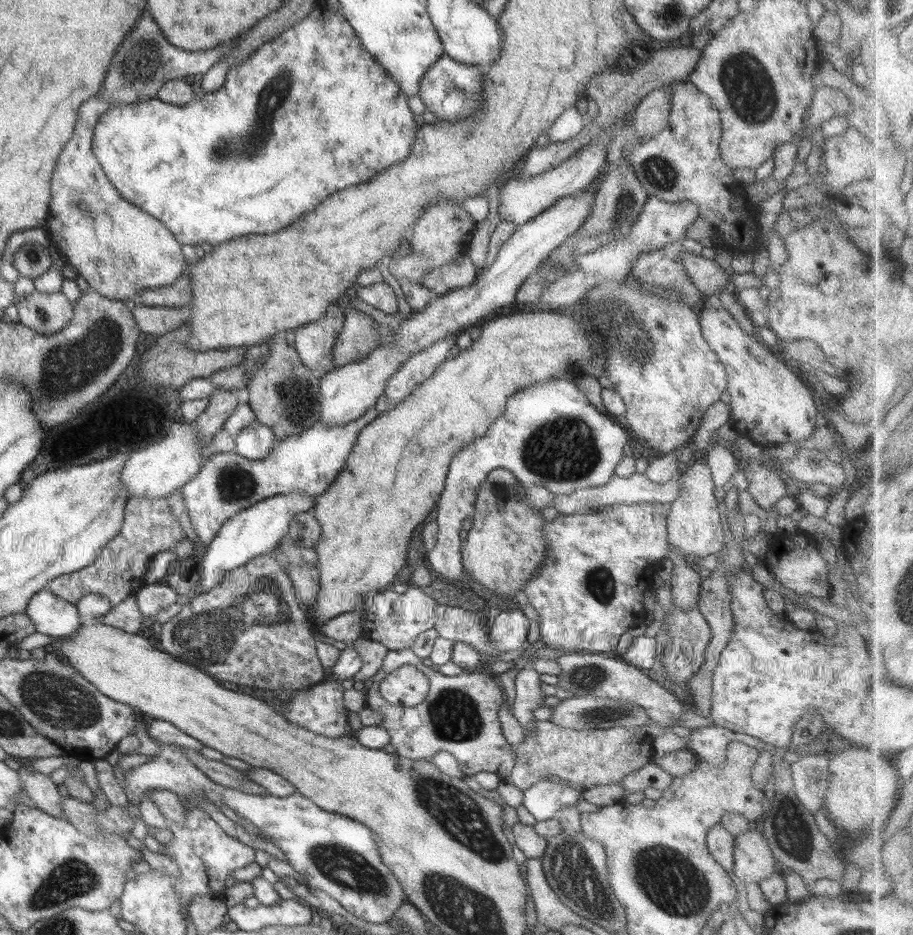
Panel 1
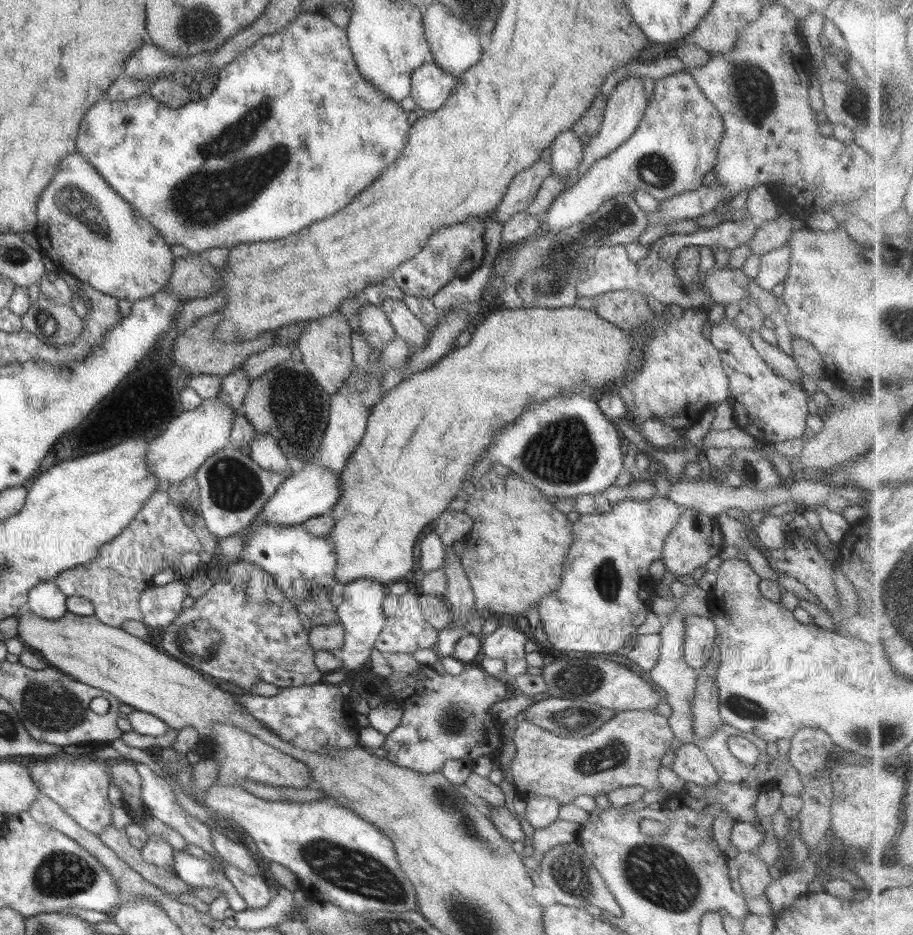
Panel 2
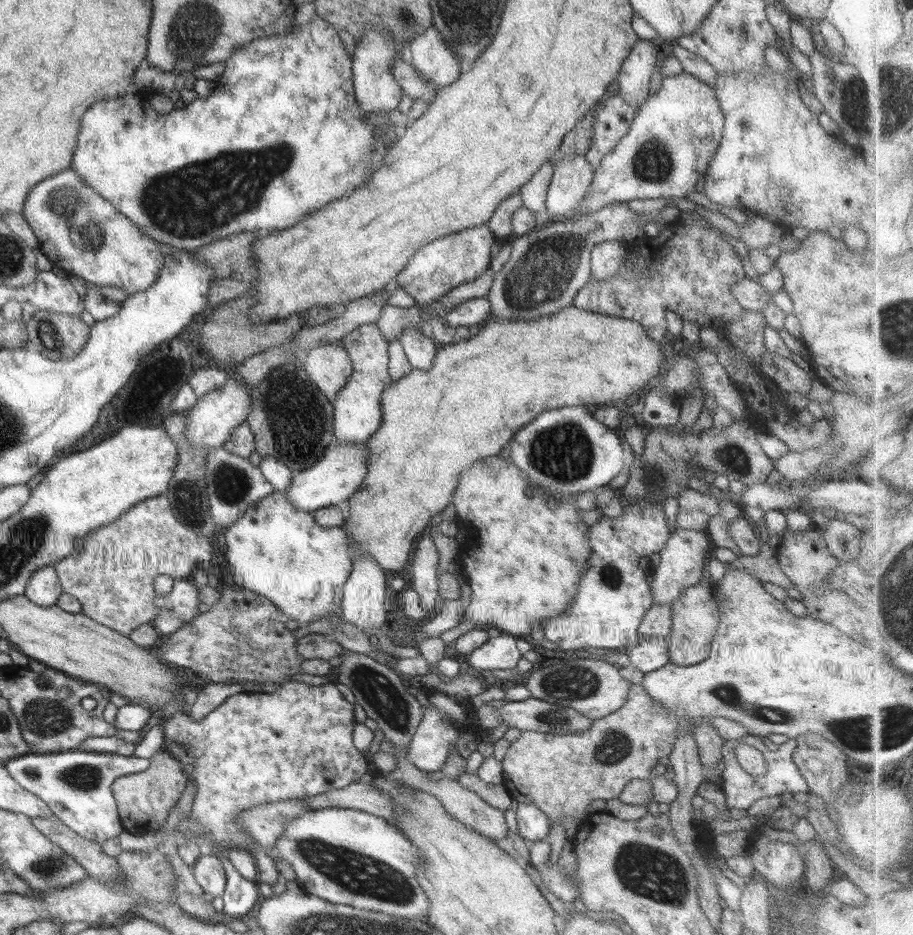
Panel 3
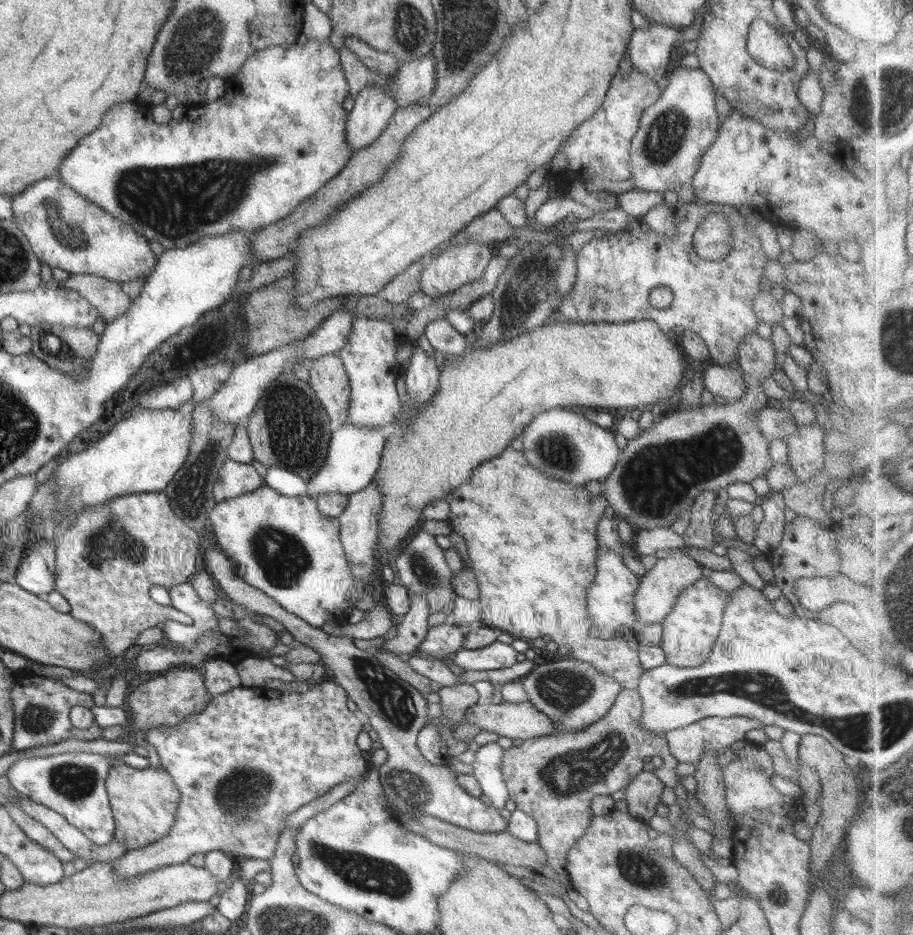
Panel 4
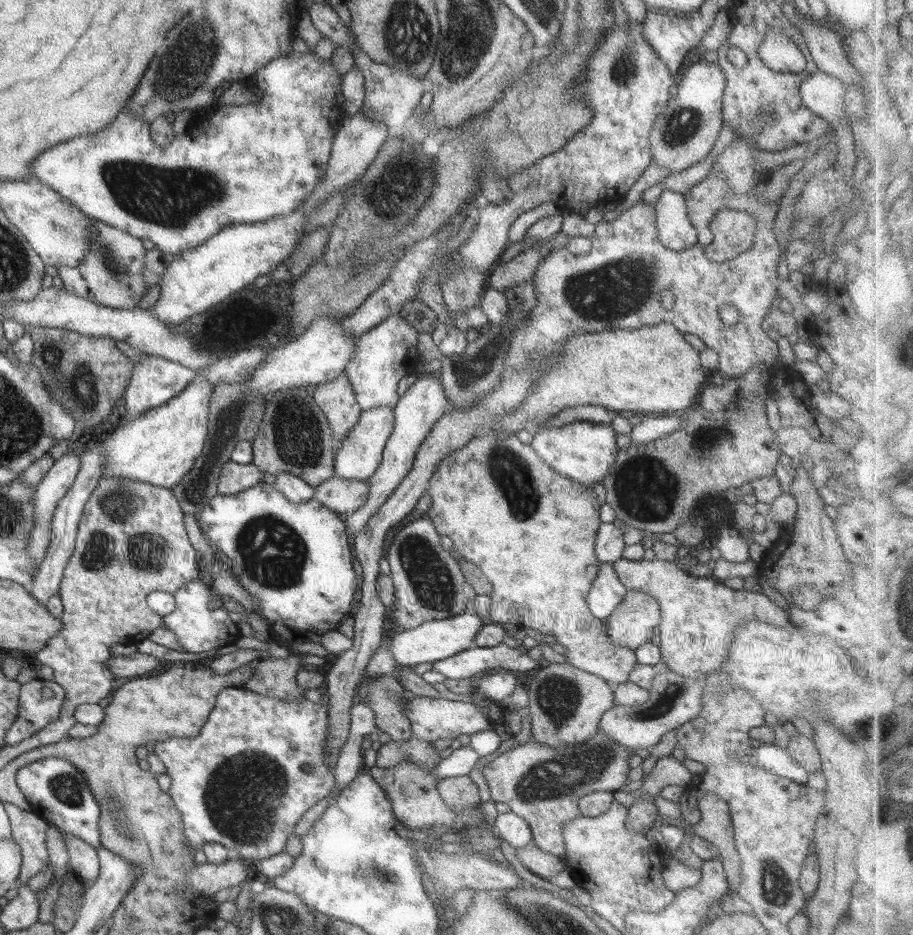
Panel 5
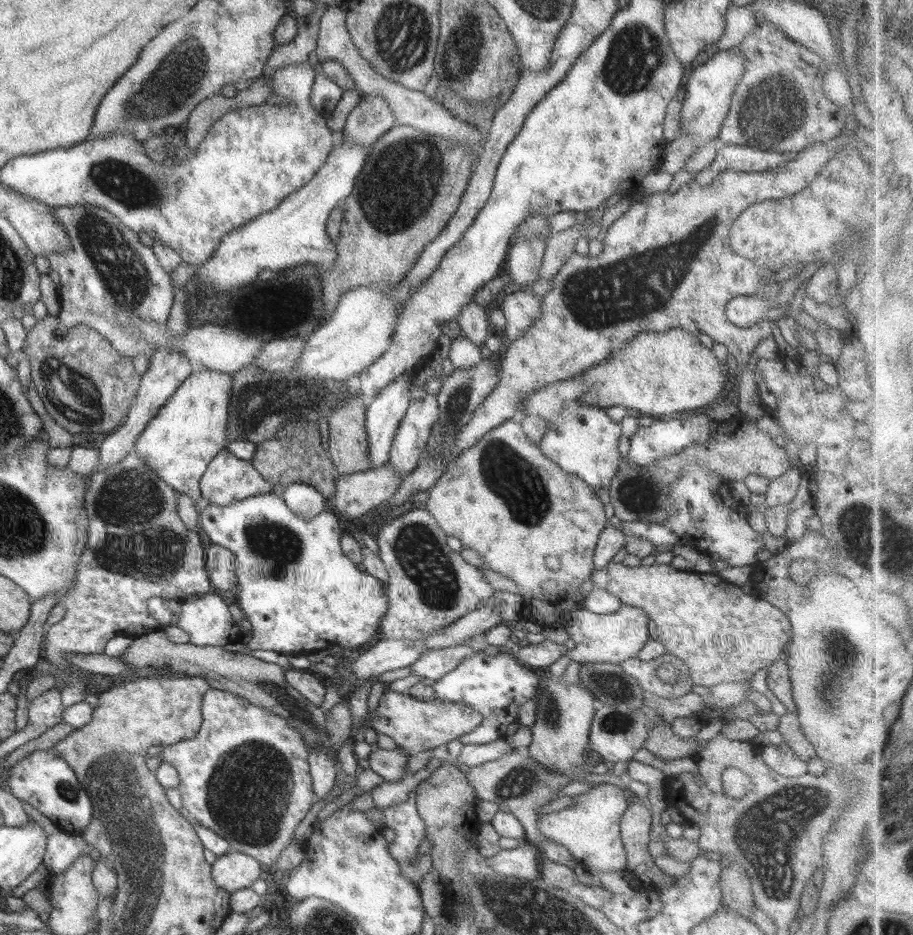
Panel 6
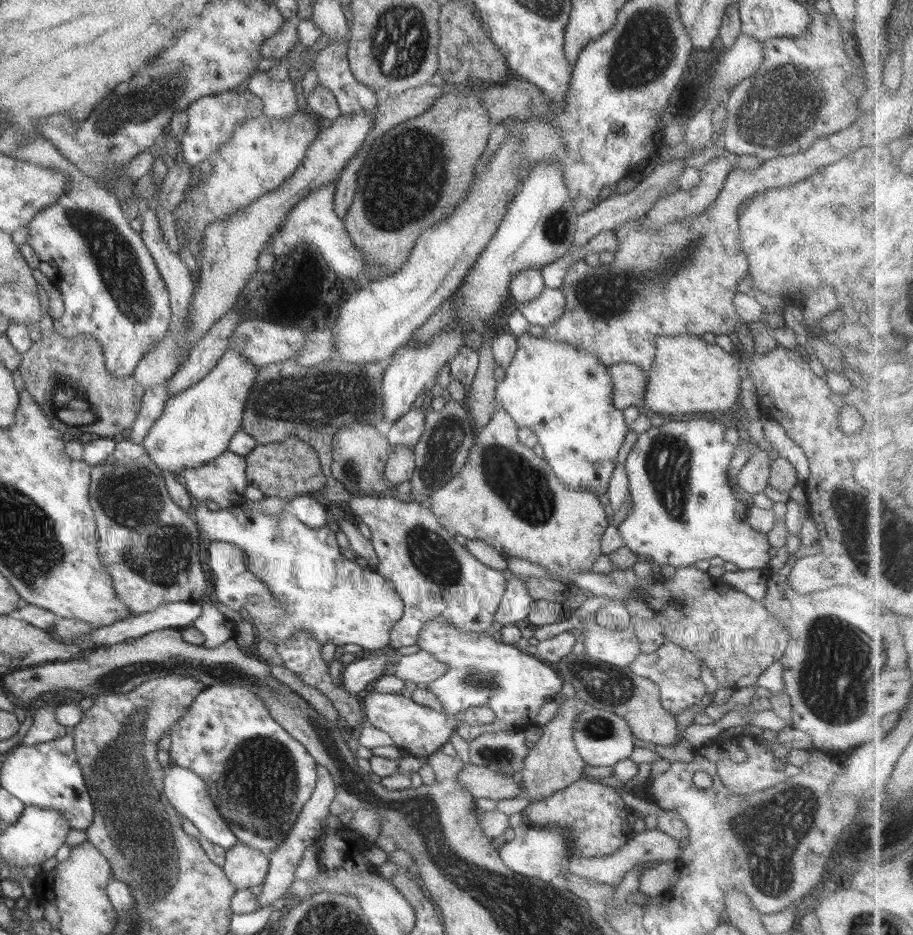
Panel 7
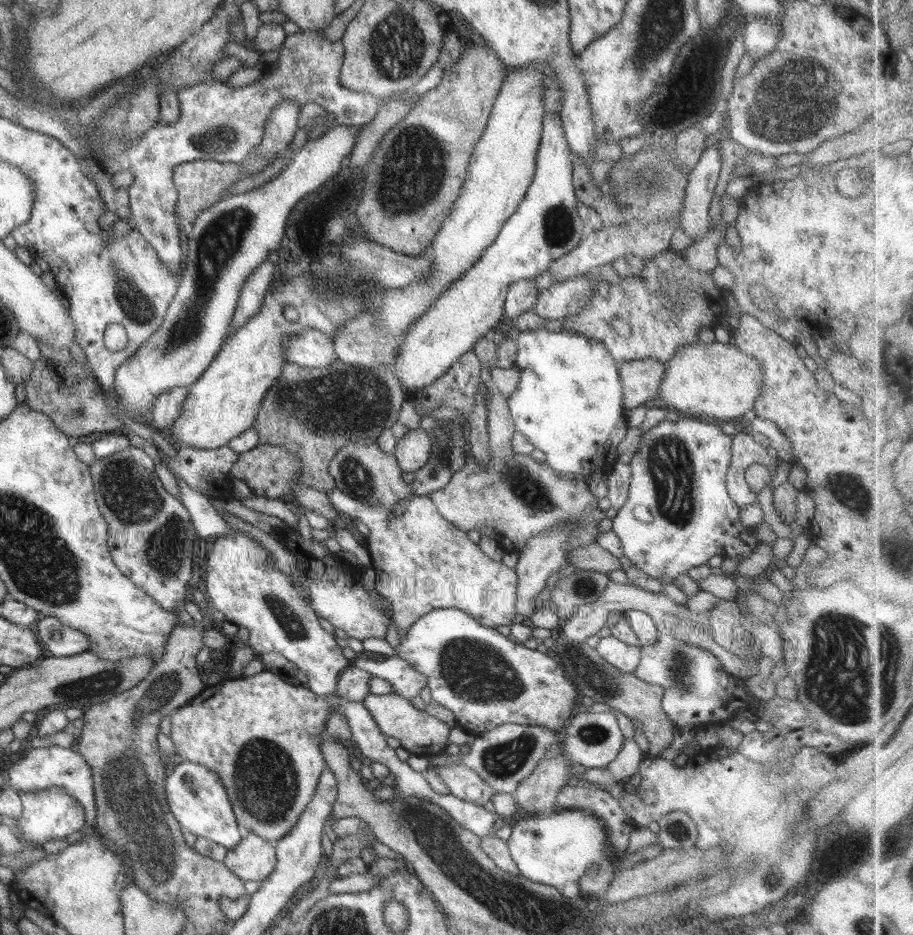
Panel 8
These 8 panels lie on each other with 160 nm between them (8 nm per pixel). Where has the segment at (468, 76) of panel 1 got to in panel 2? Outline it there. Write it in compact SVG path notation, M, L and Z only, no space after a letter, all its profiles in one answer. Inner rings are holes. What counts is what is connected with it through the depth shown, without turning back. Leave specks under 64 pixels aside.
M434 61L421 64L410 75L409 96L420 108L435 111L444 106L445 100L455 89L458 76L445 73Z

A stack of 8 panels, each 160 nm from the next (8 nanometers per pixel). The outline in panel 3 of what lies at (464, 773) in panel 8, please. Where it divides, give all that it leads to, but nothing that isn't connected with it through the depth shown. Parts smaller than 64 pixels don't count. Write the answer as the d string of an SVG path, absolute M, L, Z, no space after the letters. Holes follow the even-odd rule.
M635 684L630 687L628 698L616 712L594 719L586 730L557 735L522 730L518 739L511 742L501 761L504 771L503 785L514 800L539 808L548 817L551 825L564 819L566 840L572 842L581 821L589 815L588 807L597 799L603 803L611 798L619 798L630 780L649 780L652 783L653 800L657 803L672 803L676 800L679 793L676 783L668 780L665 774L656 775L651 772L653 766L658 764L658 758L672 752L678 728L677 716L663 704L652 700L641 684Z

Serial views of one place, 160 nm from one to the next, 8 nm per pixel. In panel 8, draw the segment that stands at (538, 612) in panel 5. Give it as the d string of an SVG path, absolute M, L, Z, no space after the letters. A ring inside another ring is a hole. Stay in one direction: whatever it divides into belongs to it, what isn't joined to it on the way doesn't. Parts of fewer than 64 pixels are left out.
M495 389L485 397L491 458L485 464L479 464L475 458L468 457L446 487L430 492L436 510L460 530L477 530L482 536L496 540L508 552L521 551L533 536L562 525L573 532L573 538L565 544L567 558L570 551L596 542L596 525L606 518L606 513L598 507L598 499L592 495L587 482L579 478L562 478L545 462L538 463L532 456L516 454L511 449L516 430L508 400Z

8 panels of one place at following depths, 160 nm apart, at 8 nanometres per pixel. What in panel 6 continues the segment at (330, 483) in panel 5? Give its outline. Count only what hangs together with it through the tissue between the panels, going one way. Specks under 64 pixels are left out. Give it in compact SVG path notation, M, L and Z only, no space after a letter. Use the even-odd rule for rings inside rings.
M388 461L365 472L338 477L336 493L327 498L329 508L350 518L374 512L402 485L402 477L394 470Z

